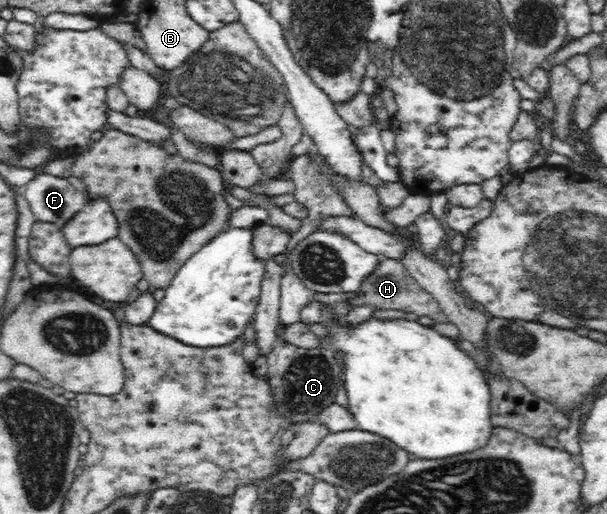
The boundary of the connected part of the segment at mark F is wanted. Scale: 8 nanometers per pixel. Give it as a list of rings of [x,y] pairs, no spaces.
[[[38,173],[20,189],[37,220],[54,222],[63,227],[88,202],[64,178]]]

